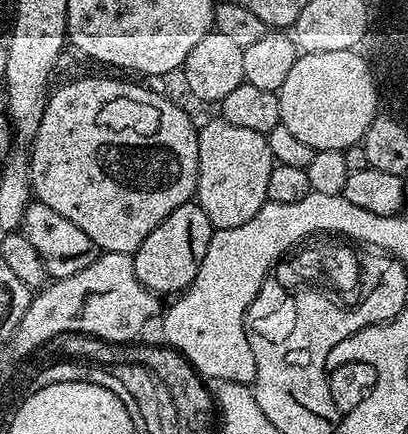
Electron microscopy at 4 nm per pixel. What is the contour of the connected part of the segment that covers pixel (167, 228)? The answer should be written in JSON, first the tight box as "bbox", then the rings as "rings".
{"bbox":[133,200,212,295],"rings":[[[194,200],[186,201],[177,211],[169,211],[153,231],[141,243],[141,247],[133,255],[135,274],[141,284],[150,293],[179,295],[193,283],[197,271],[201,267],[201,259],[205,259],[205,251],[209,251],[209,239],[212,235],[209,215]]]}

